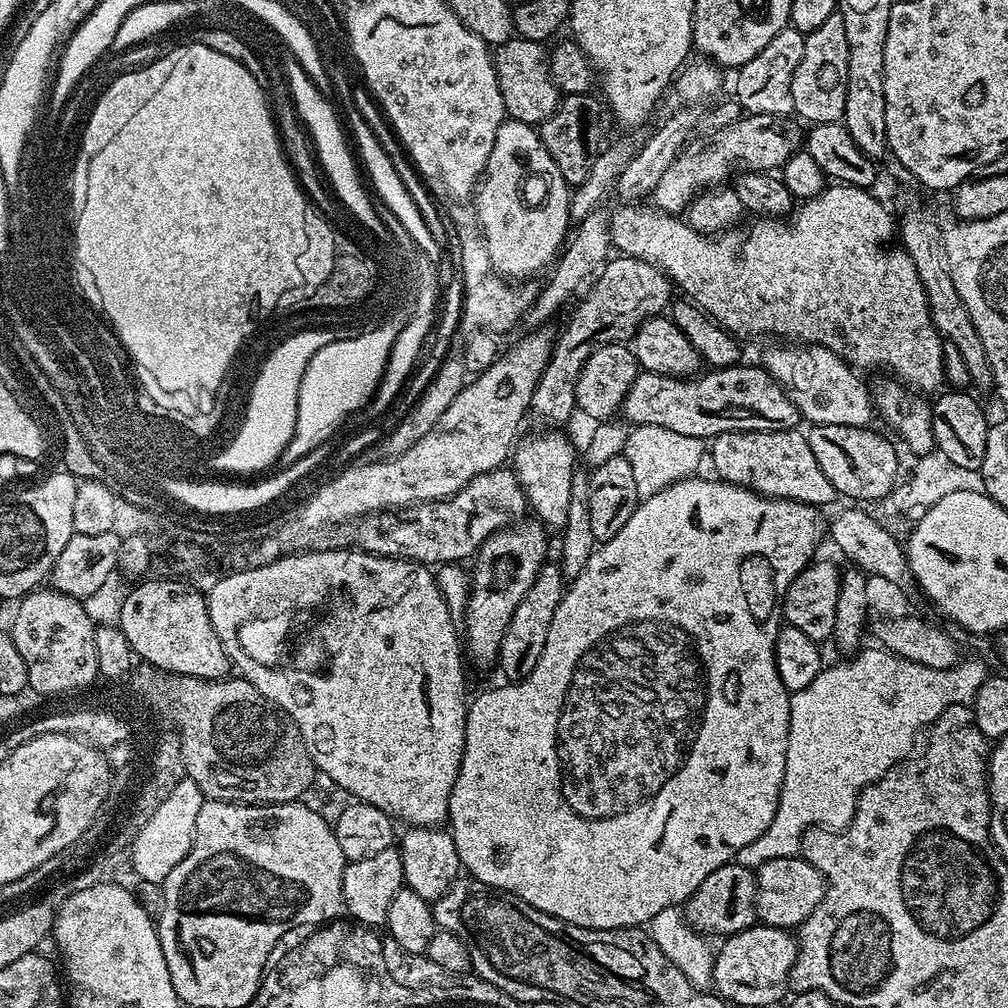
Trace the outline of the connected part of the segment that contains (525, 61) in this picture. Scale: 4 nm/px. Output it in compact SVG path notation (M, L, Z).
M511 38L495 49L494 59L505 115L538 126L553 113L560 101L560 91L549 74L545 45L538 40Z

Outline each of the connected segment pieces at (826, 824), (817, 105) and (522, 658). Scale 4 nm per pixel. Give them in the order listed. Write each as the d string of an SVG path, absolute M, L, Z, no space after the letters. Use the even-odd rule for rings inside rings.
M879 646L871 647L861 647L855 655L847 659L850 661L846 664L836 664L833 668L832 665L825 667L824 671L818 674L818 678L814 678L814 682L810 682L810 686L806 686L806 690L798 690L797 692L791 693L790 730L788 731L788 741L786 742L786 774L784 775L784 784L780 787L778 810L774 814L774 822L770 822L768 829L758 838L754 838L754 842L750 842L750 846L742 846L738 857L738 863L742 866L757 870L764 863L773 861L774 858L800 856L800 843L802 842L804 833L810 828L830 828L833 830L847 828L849 822L852 821L852 815L856 813L856 804L860 801L861 792L872 784L878 783L893 768L905 763L913 755L914 749L912 747L916 744L916 735L920 731L923 733L943 712L950 710L950 706L954 706L955 704L971 705L972 701L976 699L978 688L982 686L986 679L984 664L980 660L968 660L968 658L964 658L950 670L934 670L930 666L922 666L918 662L903 660L900 656L895 656L894 653L888 652L885 648Z
M839 15L826 18L818 30L807 33L804 37L806 50L802 50L802 62L794 70L794 82L790 94L794 94L793 113L808 120L809 125L826 122L841 123L846 110L846 70L848 69L848 43L846 26Z
M546 562L536 575L533 586L526 592L526 597L518 604L506 633L502 636L497 656L498 668L501 668L504 678L510 682L519 682L529 676L537 665L545 648L546 637L550 632L550 624L553 622L554 610L561 602L566 591L566 582L559 565L554 562Z

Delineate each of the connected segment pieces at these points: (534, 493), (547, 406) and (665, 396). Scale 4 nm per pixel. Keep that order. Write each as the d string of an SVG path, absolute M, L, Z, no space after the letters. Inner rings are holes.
M560 430L548 431L552 432L540 432L537 436L525 435L515 445L510 464L524 490L531 511L533 513L536 511L535 519L547 529L562 530L568 522L572 479L578 470L578 464L571 442L560 433Z
M619 255L609 259L601 267L593 282L590 290L583 293L584 298L575 306L560 336L558 334L555 337L552 356L532 398L531 413L535 413L544 421L552 423L549 424L552 426L560 426L560 423L566 421L572 412L575 413L575 382L586 360L592 354L594 346L608 343L627 343L636 335L642 321L661 315L671 305L672 297L670 298L670 296L672 292L674 293L672 281L659 267L648 260L636 259L633 256Z
M763 367L712 368L701 371L691 378L663 376L657 372L640 370L634 378L622 405L623 419L629 425L662 426L677 434L715 438L727 432L790 432L801 423L802 417L794 402L784 393L784 387Z

